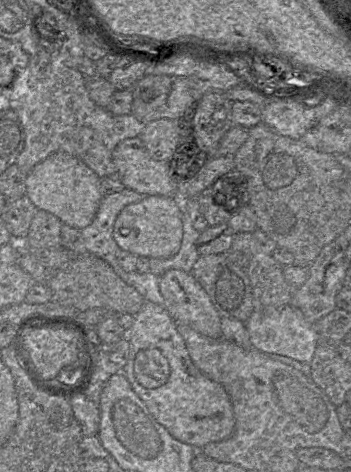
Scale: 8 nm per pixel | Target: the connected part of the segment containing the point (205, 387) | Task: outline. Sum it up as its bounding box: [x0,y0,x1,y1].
[122,301,235,450]

